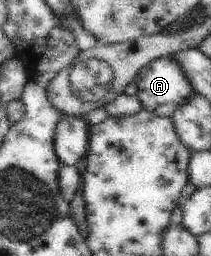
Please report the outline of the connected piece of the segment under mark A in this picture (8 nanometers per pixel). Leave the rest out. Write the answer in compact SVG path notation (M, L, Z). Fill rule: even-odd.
M164 56L143 66L134 78L133 83L137 86L137 97L144 109L154 112L159 117L171 117L178 106L187 103L190 96L195 93L190 80L186 78L182 66L174 60L173 56Z

